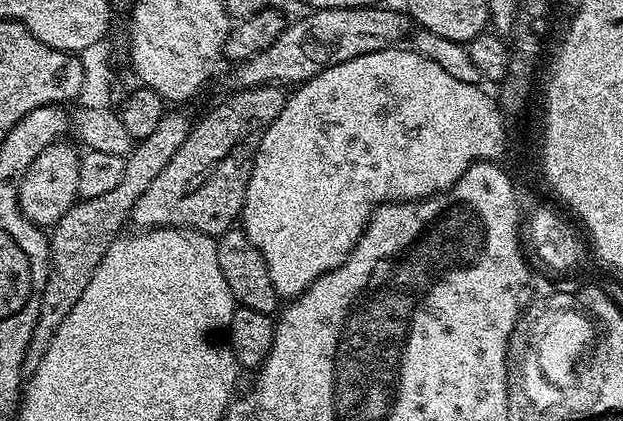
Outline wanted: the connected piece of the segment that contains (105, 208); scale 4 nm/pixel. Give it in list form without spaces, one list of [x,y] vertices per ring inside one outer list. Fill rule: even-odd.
[[[165,112],[153,134],[136,142],[125,158],[123,179],[119,179],[119,184],[112,191],[107,191],[107,195],[78,200],[69,208],[67,215],[63,215],[63,219],[52,226],[49,237],[49,274],[39,299],[39,319],[27,347],[22,374],[31,375],[35,367],[39,367],[39,359],[43,359],[55,331],[59,331],[67,315],[71,315],[71,307],[75,307],[75,303],[79,303],[79,298],[83,296],[83,291],[87,291],[87,283],[91,283],[91,275],[95,275],[103,255],[107,255],[111,243],[122,236],[124,229],[121,228],[130,224],[139,195],[143,195],[143,191],[151,187],[151,182],[159,175],[159,171],[163,171],[163,167],[171,163],[175,151],[179,151],[179,147],[187,143],[187,135],[193,127],[194,122],[189,121],[187,114]]]

